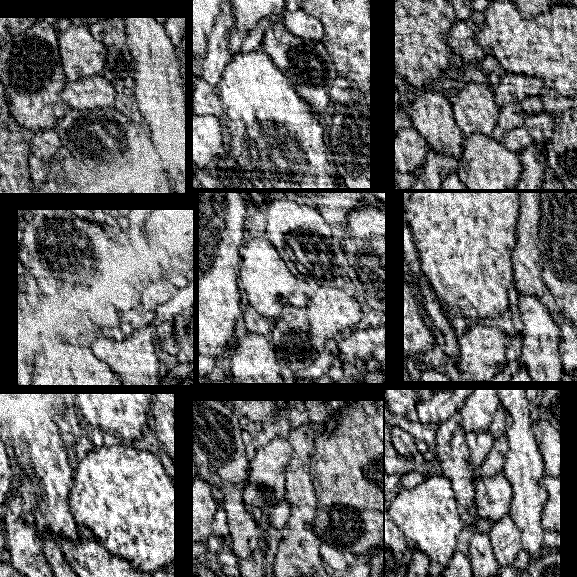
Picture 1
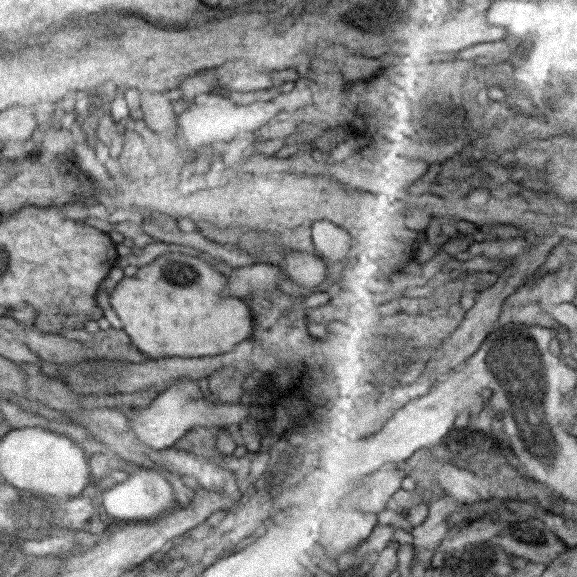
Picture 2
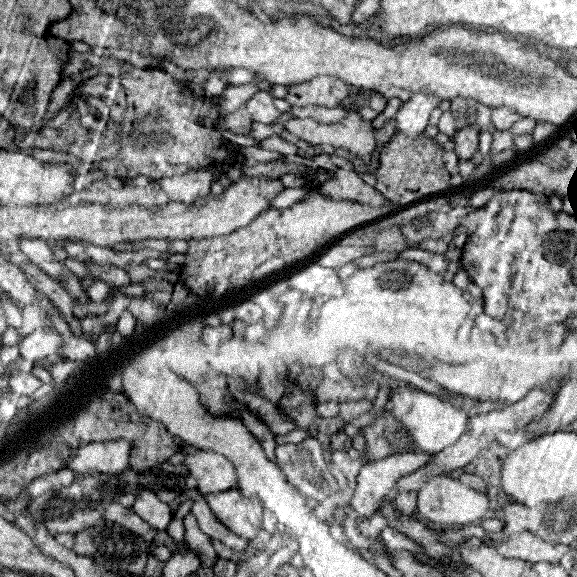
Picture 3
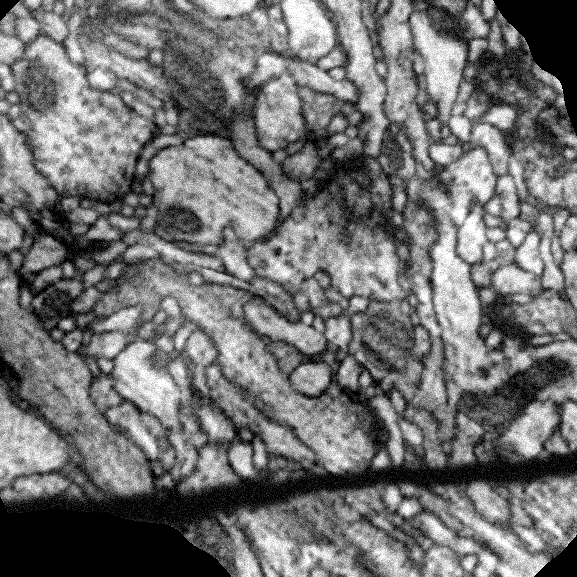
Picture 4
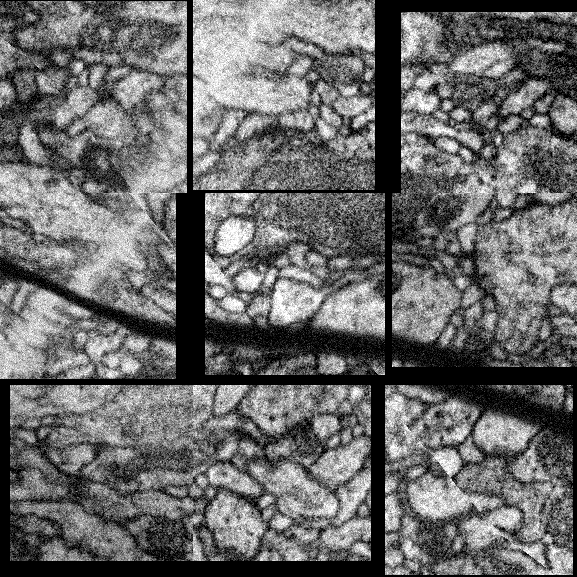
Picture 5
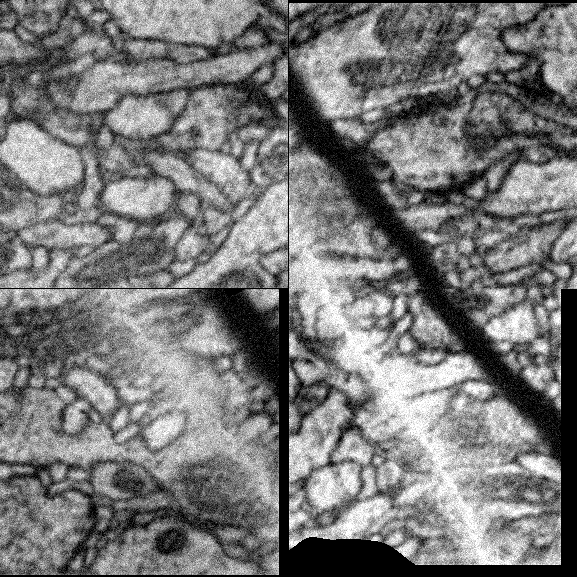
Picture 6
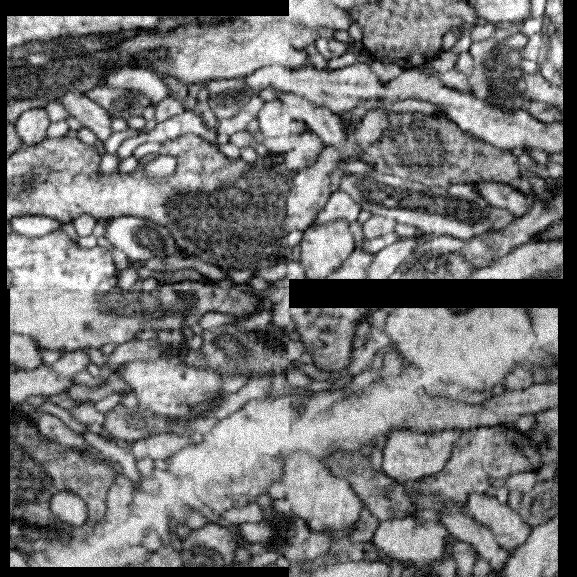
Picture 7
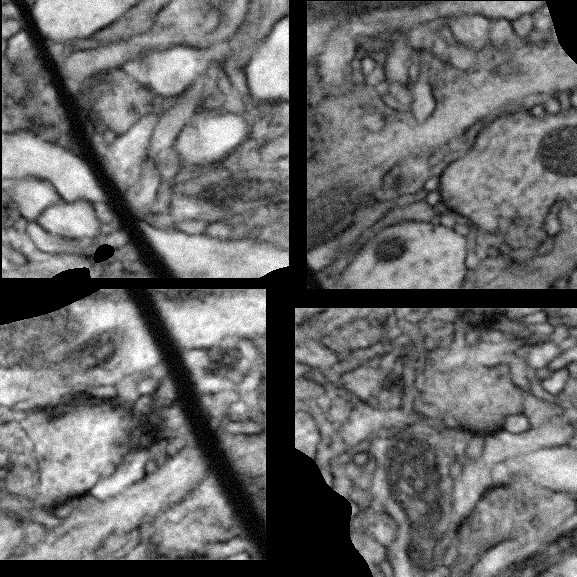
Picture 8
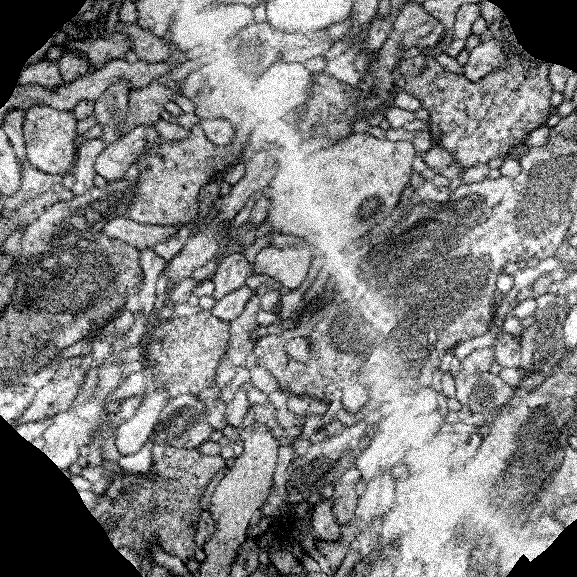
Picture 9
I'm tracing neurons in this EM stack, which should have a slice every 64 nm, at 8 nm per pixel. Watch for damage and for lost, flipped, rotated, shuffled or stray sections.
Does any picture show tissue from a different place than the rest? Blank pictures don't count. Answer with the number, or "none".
1

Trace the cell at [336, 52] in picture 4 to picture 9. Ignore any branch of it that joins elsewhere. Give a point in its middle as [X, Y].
[149, 46]

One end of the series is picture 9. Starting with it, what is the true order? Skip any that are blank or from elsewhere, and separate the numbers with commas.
9, 5, 7, 6, 8, 3, 2, 4

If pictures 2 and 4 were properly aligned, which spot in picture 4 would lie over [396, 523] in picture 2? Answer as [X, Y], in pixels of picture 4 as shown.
[507, 211]

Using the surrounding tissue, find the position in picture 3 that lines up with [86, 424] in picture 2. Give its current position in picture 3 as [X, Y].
[508, 430]

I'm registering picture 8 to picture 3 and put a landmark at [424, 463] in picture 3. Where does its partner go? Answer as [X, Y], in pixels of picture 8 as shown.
[174, 108]

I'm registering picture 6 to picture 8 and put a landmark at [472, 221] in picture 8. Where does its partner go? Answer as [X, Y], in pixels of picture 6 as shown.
[77, 552]

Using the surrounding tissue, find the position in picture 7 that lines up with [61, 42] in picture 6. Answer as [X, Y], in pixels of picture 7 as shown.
[350, 374]

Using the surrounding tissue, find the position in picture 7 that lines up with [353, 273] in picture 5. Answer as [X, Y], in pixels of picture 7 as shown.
[238, 287]

